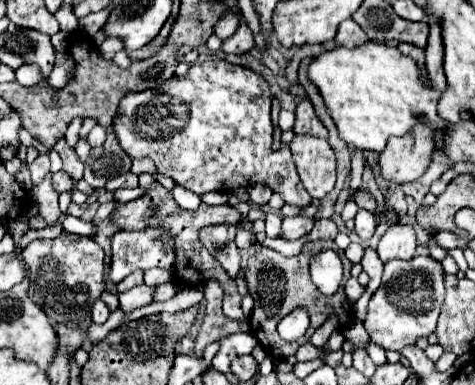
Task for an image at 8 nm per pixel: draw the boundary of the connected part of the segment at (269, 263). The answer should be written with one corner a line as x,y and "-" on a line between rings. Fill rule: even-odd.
261,249
259,253
255,253
251,259
249,259
249,265
245,269
245,277
247,277
247,285
249,285
249,295
255,299
255,307
253,307
253,313
251,313
251,333
255,335
255,339
259,341
261,347
265,347
265,351
275,357
275,359
283,359
283,357
289,357
289,355
295,355
295,351
299,349
299,345
303,345
305,341
311,339
313,331
325,323
327,315
329,315
329,305
333,307
333,311
337,315
341,315
341,325
347,323
347,313
341,311
341,299
345,297
343,295
343,289
339,289
335,295
327,297
323,295
315,283
309,279
309,273
307,273
307,265
309,265
309,255
307,253
301,253
297,257
283,257
281,253
273,251
273,249
-
297,305
303,305
307,307
309,315
311,315
311,327
307,329
305,337
297,339
295,343
287,343
283,341
279,335
277,335
277,323
289,313
293,311

